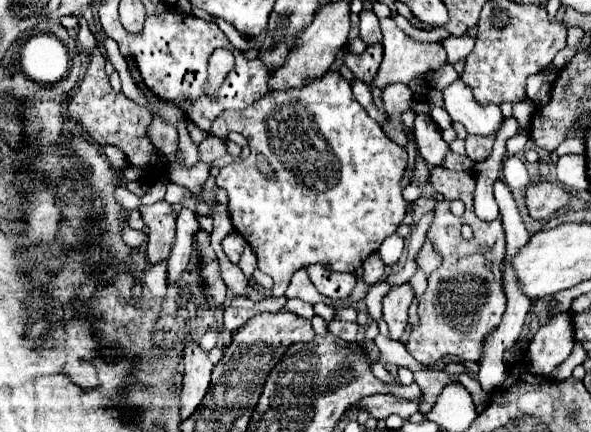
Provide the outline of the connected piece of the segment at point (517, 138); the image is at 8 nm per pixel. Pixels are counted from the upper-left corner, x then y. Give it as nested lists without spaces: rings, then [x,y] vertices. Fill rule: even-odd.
[[[519,130],[515,136],[507,140],[507,154],[519,154],[527,146],[527,140],[529,140],[529,134],[525,130]]]

